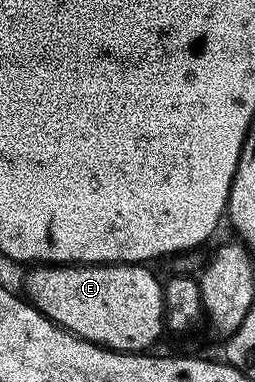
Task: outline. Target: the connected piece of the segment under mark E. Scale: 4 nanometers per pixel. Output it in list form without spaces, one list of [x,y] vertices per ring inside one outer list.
[[[48,264],[45,266],[34,266],[29,269],[30,272],[26,276],[26,292],[25,295],[28,297],[31,304],[34,305],[35,308],[39,308],[40,311],[45,314],[46,317],[51,320],[54,324],[59,324],[61,328],[67,328],[70,333],[74,336],[80,337],[82,340],[87,340],[88,342],[92,342],[93,344],[98,344],[101,348],[109,348],[112,352],[129,352],[131,354],[142,354],[147,350],[153,349],[150,348],[154,343],[157,342],[158,339],[161,338],[162,332],[164,333],[164,317],[162,314],[162,285],[163,281],[161,279],[157,280],[156,277],[153,276],[152,273],[149,272],[149,267],[140,265],[140,264]]]

